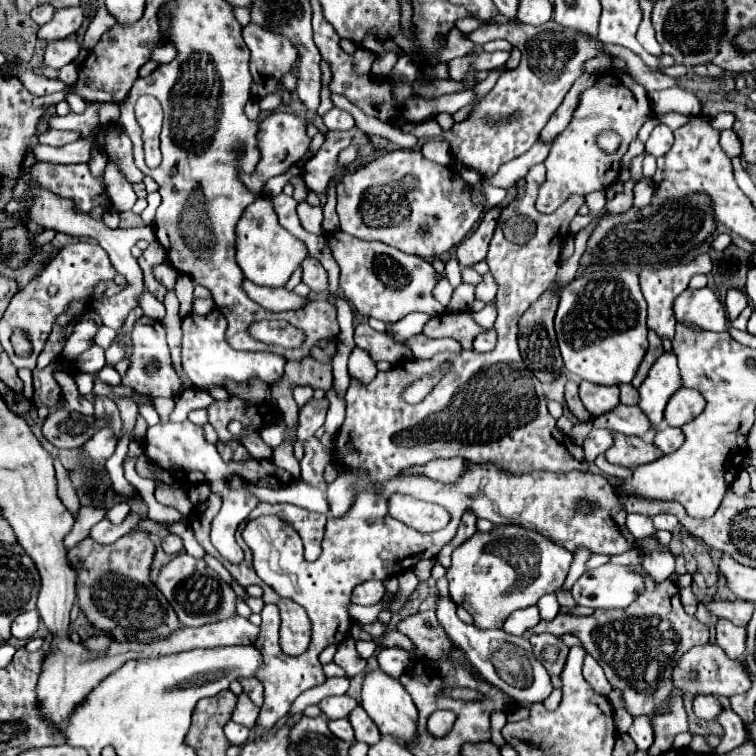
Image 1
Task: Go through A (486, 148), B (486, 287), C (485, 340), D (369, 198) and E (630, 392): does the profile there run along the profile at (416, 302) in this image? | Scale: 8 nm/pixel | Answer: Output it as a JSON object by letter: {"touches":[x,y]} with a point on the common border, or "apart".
{"A":"apart","B":"apart","C":"apart","D":{"touches":[364,239]},"E":"apart"}

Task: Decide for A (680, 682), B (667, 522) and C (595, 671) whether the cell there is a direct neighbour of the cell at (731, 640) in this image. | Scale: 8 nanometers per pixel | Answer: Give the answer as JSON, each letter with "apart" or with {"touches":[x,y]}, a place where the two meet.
{"A":{"touches":[726,653]},"B":"apart","C":"apart"}

